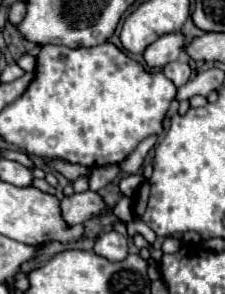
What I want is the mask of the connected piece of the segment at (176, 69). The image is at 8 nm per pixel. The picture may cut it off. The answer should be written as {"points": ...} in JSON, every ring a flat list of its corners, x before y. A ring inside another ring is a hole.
{"points":[[171,61,171,63,167,63,163,67,163,73,165,73,167,79,173,81,175,87,181,87,181,85,185,85,189,81,191,67,185,61]]}

